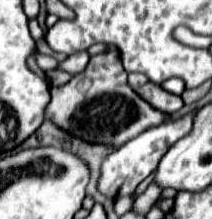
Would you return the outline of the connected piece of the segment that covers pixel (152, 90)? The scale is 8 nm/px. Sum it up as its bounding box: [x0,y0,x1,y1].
[128,73,184,113]

